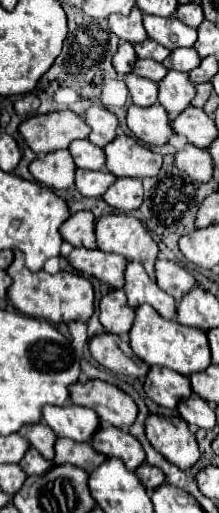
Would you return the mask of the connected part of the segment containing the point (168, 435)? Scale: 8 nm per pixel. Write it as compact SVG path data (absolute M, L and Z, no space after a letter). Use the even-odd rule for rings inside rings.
M150 414L146 420L146 436L150 444L180 470L188 470L200 460L196 438L180 418Z

